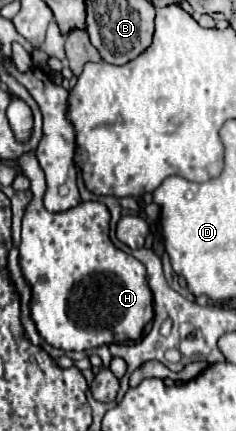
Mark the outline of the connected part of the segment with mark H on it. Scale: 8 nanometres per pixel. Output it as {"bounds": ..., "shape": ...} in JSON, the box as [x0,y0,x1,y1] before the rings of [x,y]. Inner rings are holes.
{"bounds":[18,152,152,350],"shape":[[[24,152],[18,158],[22,174],[30,180],[30,190],[34,194],[24,220],[22,220],[22,244],[20,244],[20,266],[24,278],[32,286],[30,312],[40,336],[54,348],[62,350],[92,350],[104,344],[138,340],[144,326],[152,320],[152,292],[146,282],[144,266],[130,254],[118,250],[108,238],[110,212],[100,202],[82,202],[66,212],[48,212],[42,206],[42,194],[46,188],[42,168],[34,152]],[[72,300],[72,308],[64,308]]]}

